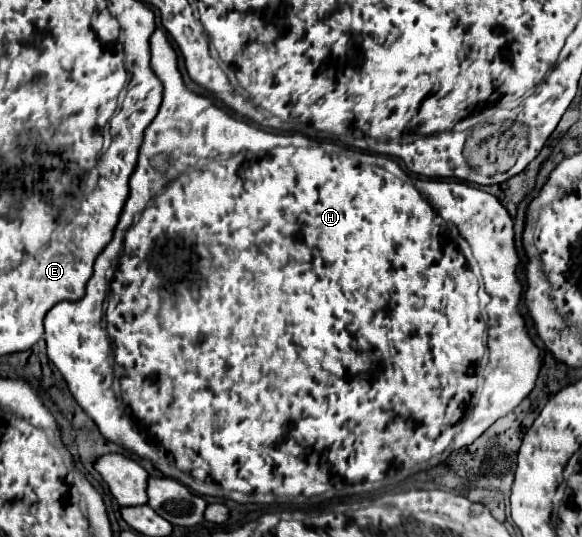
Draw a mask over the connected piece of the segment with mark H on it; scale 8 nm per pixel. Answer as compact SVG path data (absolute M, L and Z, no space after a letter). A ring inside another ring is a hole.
M157 27L149 42L152 47L152 69L164 83L164 101L156 119L144 133L137 165L130 177L130 197L124 209L130 213L142 213L142 219L126 232L124 251L118 260L120 267L116 267L114 281L110 283L110 305L106 309L106 317L102 301L106 299L108 283L104 283L104 287L88 287L87 283L84 299L76 303L62 301L44 317L48 357L66 379L68 389L78 405L98 425L100 433L118 445L124 443L122 437L132 435L130 431L138 433L138 441L148 447L152 459L158 461L160 457L160 461L168 461L162 473L166 477L178 479L200 495L232 497L228 495L230 491L242 491L246 495L272 493L276 495L278 503L290 502L298 495L312 497L322 493L326 493L327 500L344 499L354 494L378 491L382 486L398 484L410 475L442 463L452 451L472 443L472 439L480 437L486 427L508 415L524 397L528 397L540 371L540 349L532 341L526 329L526 319L518 309L522 297L522 283L518 279L520 257L514 245L514 221L506 207L494 195L470 187L468 183L430 179L412 181L408 175L396 175L396 169L390 169L386 163L376 163L374 159L366 163L360 161L356 153L352 157L344 155L340 153L341 147L334 144L318 142L300 133L266 132L248 125L246 121L230 117L208 97L196 95L184 85L178 71L176 51L162 29ZM452 225L456 225L458 235L468 241L474 257L478 259L484 287L490 295L486 321L490 351L488 363L482 372L484 383L478 399L478 365L484 355L484 319L480 315L476 297L476 277L456 245Z

